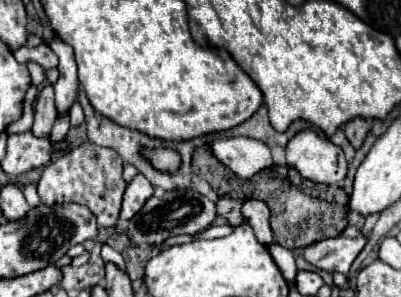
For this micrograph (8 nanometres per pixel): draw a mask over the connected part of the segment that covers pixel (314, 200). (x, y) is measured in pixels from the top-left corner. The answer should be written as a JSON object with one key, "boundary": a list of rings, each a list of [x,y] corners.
{"boundary":[[[197,147],[193,155],[193,167],[197,167],[197,175],[203,177],[217,195],[231,195],[237,199],[259,199],[265,201],[271,209],[271,229],[275,235],[275,241],[289,249],[301,249],[311,243],[317,243],[327,237],[337,237],[347,227],[347,215],[349,215],[349,195],[339,185],[323,185],[313,183],[309,179],[303,179],[295,169],[273,165],[269,169],[263,169],[251,179],[239,179],[233,171],[227,171],[223,163],[219,163],[207,147]]]}

